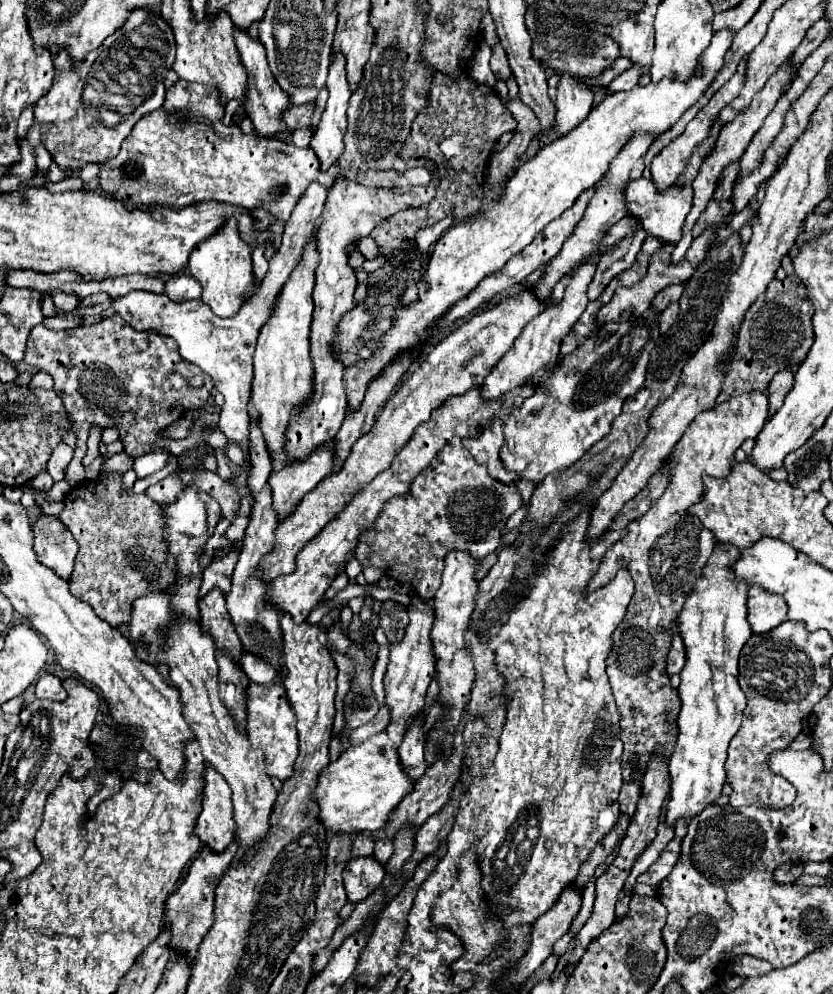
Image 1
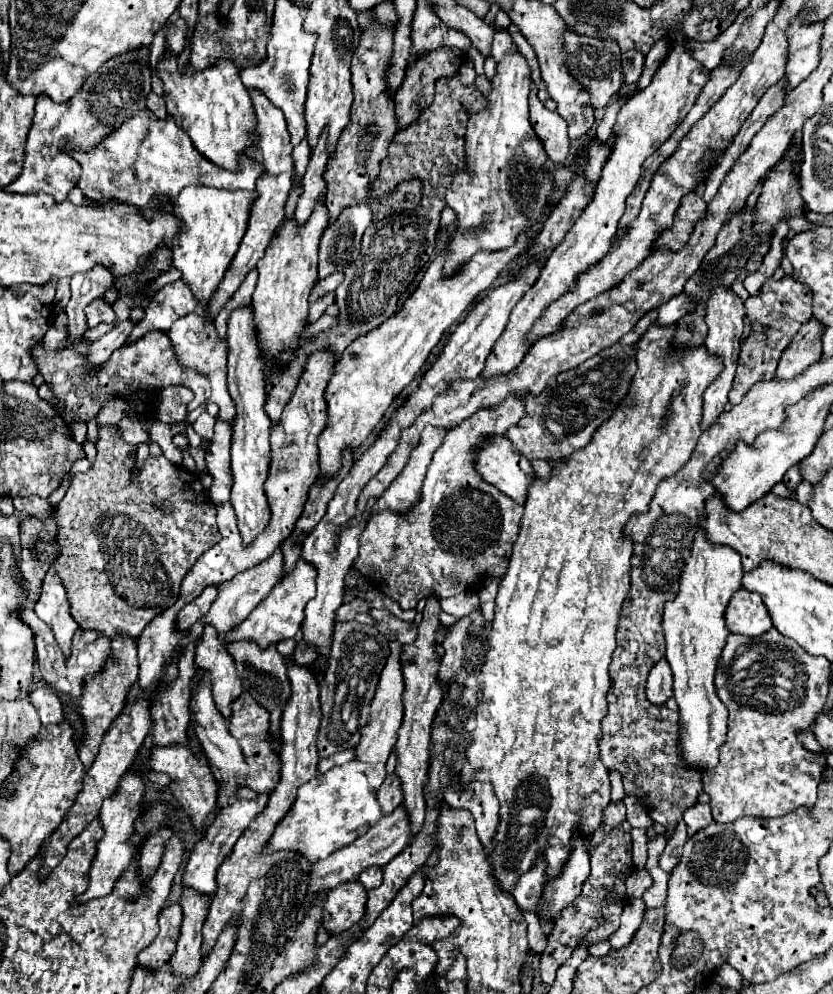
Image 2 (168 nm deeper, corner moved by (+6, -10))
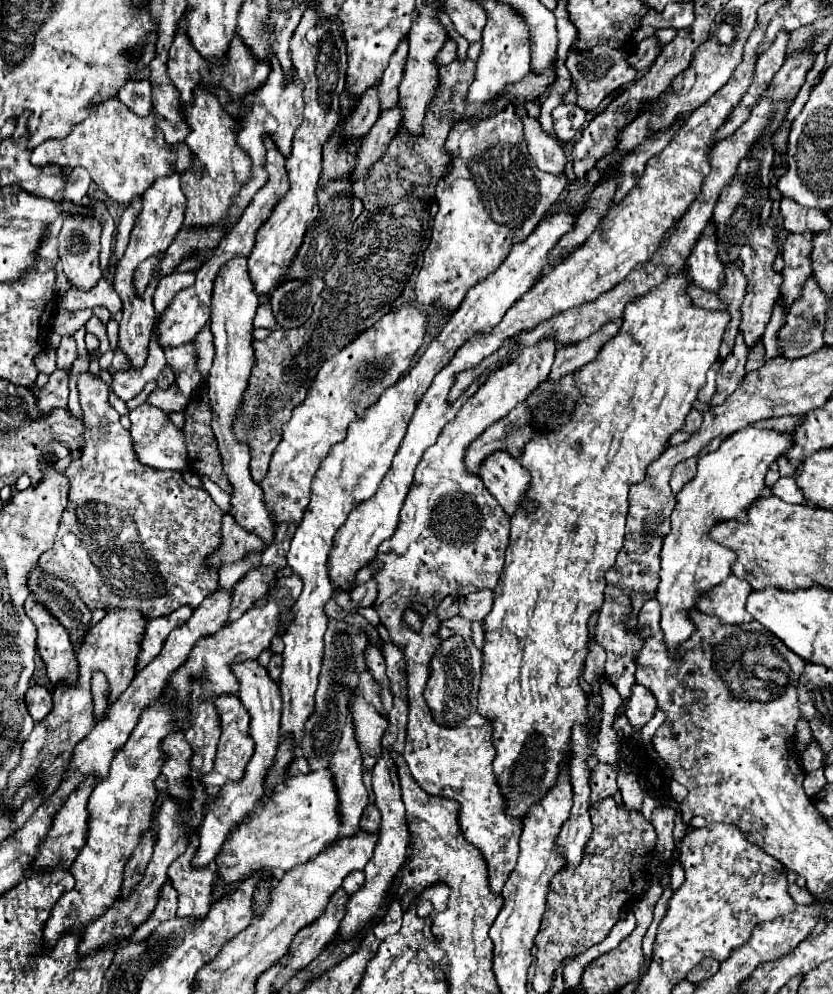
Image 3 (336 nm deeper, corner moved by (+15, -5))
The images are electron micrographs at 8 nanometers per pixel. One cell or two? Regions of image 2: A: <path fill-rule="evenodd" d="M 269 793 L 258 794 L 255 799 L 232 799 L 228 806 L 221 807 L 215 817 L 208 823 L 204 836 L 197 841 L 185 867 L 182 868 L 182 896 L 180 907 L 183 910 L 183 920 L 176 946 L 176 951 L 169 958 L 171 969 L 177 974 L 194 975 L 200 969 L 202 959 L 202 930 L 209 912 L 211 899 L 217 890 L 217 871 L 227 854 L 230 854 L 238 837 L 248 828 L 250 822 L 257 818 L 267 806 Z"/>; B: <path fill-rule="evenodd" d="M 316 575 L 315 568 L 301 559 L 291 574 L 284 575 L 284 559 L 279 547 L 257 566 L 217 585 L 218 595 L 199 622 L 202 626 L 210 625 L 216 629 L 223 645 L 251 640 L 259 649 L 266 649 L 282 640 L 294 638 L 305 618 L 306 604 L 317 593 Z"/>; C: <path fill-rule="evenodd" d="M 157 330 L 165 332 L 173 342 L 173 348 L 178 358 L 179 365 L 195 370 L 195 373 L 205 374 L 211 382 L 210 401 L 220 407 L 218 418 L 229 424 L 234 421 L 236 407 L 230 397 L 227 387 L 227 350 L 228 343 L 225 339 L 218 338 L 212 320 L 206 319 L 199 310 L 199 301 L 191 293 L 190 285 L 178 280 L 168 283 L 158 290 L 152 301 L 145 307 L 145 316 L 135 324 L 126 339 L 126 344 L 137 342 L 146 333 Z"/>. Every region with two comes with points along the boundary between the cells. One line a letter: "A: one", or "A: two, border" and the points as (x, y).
A: two, border (183, 887), (190, 886), (211, 898)
B: two, border (284, 576), (242, 621), (225, 632), (221, 637)
C: two, border (198, 310), (182, 315), (167, 332)

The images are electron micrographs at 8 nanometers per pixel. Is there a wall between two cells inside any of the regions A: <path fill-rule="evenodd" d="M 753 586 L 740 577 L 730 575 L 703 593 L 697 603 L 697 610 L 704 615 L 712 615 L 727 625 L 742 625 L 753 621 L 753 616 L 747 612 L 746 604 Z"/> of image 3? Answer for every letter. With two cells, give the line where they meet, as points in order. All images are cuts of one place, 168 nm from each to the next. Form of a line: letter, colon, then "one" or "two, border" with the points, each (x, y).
A: one

